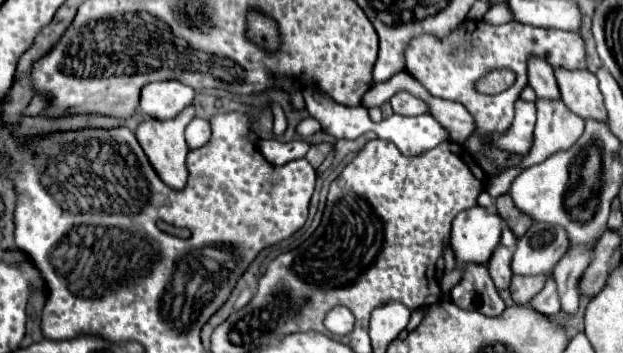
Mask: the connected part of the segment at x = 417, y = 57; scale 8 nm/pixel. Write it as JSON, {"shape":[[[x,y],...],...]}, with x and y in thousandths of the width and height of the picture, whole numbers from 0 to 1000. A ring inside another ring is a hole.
{"shape":[[[748,57],[726,102],[706,113],[697,102],[674,102],[658,119],[652,142],[652,198],[687,249],[693,272],[713,278],[713,283],[729,283],[748,300],[748,312],[758,323],[764,346],[764,368],[751,397],[745,402],[745,419],[751,431],[764,436],[774,431],[793,470],[796,487],[806,493],[815,476],[831,470],[841,442],[838,436],[819,436],[793,408],[780,408],[777,380],[793,380],[793,374],[815,374],[822,357],[822,329],[825,329],[825,289],[831,283],[841,238],[844,238],[844,170],[851,153],[873,159],[886,193],[905,187],[905,193],[941,193],[937,181],[937,119],[928,102],[928,91],[905,91],[905,85],[873,85],[835,62],[815,62],[806,74],[783,74],[777,62],[764,57]],[[793,193],[815,193],[828,210],[828,232],[803,261],[803,266],[774,266],[767,261],[767,232],[777,221],[783,204]]]}

